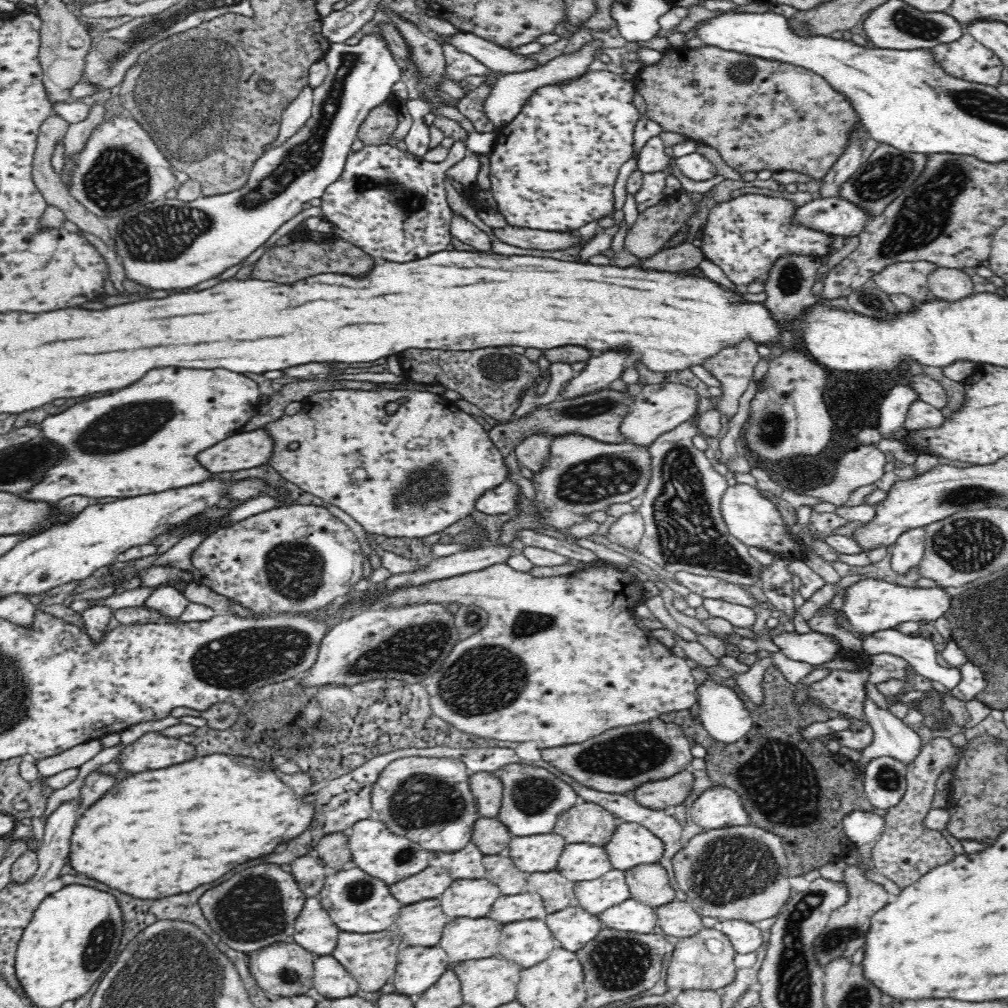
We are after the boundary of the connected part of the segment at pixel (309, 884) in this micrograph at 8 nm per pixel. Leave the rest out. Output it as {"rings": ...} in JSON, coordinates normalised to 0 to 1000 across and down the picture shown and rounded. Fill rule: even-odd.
{"rings":[[[300,849],[285,861],[305,890],[313,890],[322,876],[322,855],[317,850]]]}

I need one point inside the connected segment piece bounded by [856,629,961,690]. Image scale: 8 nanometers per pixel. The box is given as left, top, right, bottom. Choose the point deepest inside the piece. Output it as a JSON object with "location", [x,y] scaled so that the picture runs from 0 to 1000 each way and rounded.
{"location":[911,646]}

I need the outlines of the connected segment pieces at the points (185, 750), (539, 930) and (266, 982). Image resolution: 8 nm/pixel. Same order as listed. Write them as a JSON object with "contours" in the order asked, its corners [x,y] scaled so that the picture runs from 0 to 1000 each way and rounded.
{"contours":[[[[159,726],[142,728],[116,750],[119,763],[127,770],[181,758],[192,751],[194,742],[190,738],[177,731],[162,730]]],[[[514,913],[498,918],[494,946],[524,961],[542,952],[553,938],[540,913]]],[[[275,935],[246,947],[248,966],[260,983],[277,989],[292,989],[304,987],[304,984],[311,980],[311,954],[313,947],[296,936]]]]}

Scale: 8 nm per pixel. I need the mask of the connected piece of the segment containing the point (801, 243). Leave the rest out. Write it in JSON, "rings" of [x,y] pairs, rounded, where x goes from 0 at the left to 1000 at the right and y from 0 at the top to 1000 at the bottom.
{"rings":[[[738,192],[710,202],[701,215],[696,236],[692,240],[702,258],[711,262],[730,284],[747,280],[760,282],[767,262],[780,252],[798,252],[817,256],[823,252],[825,231],[790,223],[786,219],[792,204],[786,199],[756,192]]]}

